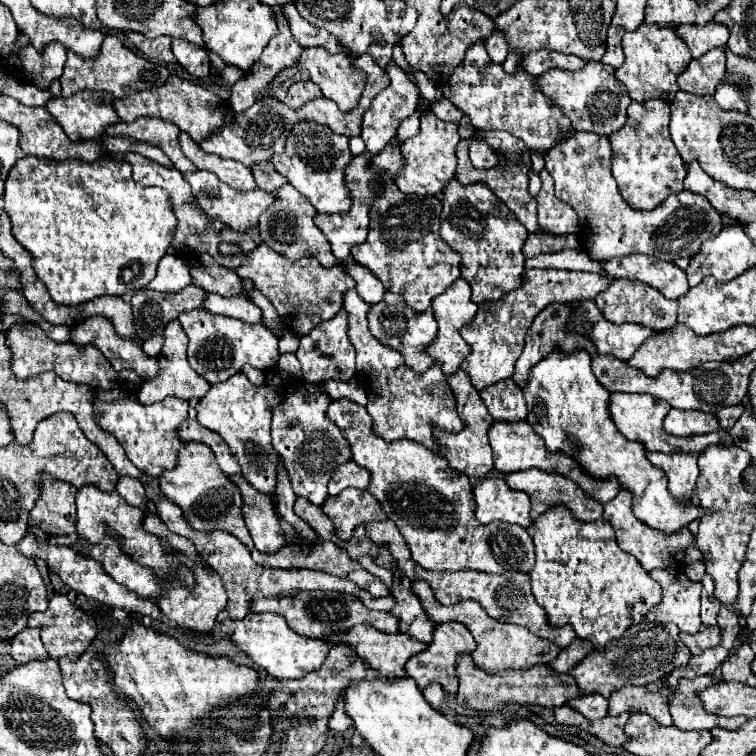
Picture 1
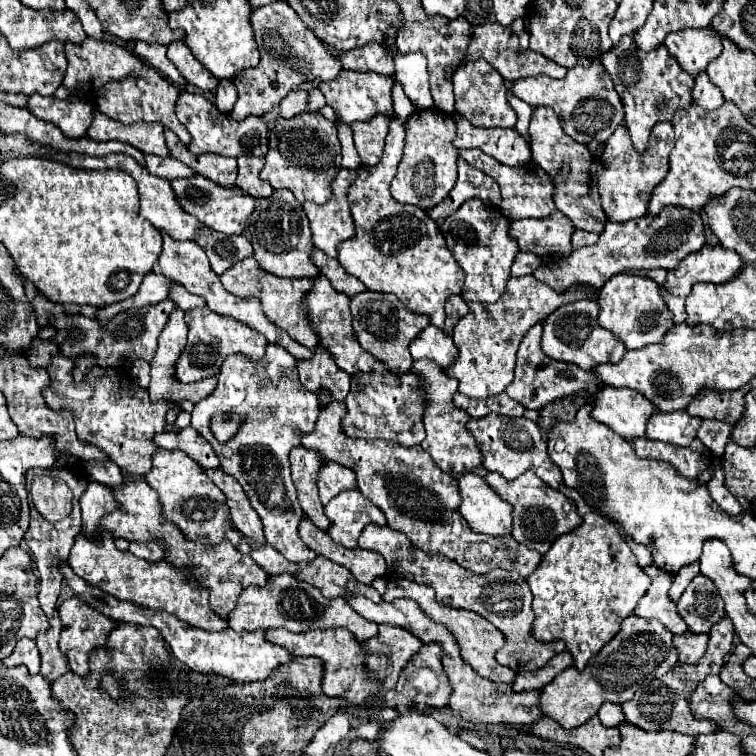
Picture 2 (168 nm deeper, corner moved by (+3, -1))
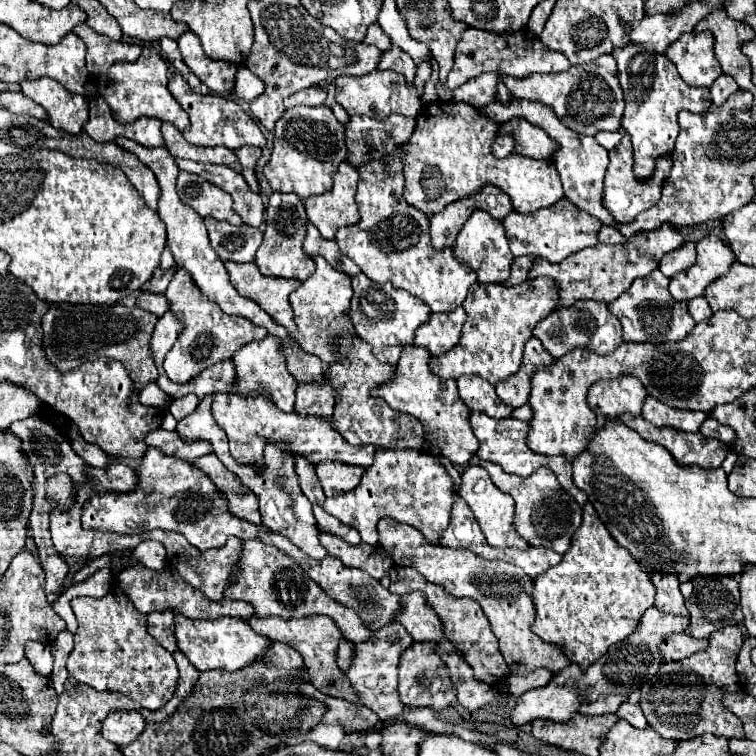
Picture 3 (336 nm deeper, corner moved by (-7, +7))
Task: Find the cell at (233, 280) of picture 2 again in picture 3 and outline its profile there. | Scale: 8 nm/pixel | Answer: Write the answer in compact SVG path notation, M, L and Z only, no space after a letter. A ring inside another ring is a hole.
M225 262L233 288L253 302L257 302L279 326L295 332L293 310L289 304L289 294L301 284L299 280L285 280L285 278L271 278L259 274L253 262L239 264L239 262Z

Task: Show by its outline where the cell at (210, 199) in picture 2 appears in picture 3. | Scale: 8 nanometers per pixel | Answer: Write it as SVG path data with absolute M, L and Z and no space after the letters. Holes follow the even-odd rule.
M179 172L177 176L177 194L183 204L193 208L203 218L225 220L229 224L243 224L239 214L233 212L231 196L221 188L209 184L205 178Z

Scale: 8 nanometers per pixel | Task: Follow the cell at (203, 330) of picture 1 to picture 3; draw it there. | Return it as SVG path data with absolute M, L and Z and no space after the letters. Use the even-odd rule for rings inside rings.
M183 268L175 272L165 292L165 298L169 302L169 310L175 314L175 318L183 326L181 334L177 336L177 342L167 352L165 362L163 362L167 376L177 384L187 384L193 376L197 376L207 366L221 360L229 360L241 346L255 340L263 340L267 336L267 330L263 330L261 326L255 326L253 322L247 322L247 318L227 316L223 310L219 310L219 306L215 306L215 302L211 302L195 286L191 274L187 274L187 270Z

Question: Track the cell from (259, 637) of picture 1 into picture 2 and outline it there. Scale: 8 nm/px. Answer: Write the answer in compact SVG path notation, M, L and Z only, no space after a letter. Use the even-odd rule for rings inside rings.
M61 562L61 574L65 576L67 584L71 586L71 590L81 600L85 600L89 606L93 606L101 614L109 616L111 620L123 620L123 622L137 622L137 624L155 626L161 632L163 640L171 646L171 652L175 654L175 658L179 658L191 670L217 672L221 676L227 676L227 678L239 680L239 682L255 682L255 680L269 678L269 674L277 666L281 666L281 662L289 662L289 660L295 658L283 646L275 646L273 642L269 642L265 638L265 630L253 630L253 632L243 630L241 634L237 634L231 628L225 628L221 632L197 630L197 628L181 622L179 618L173 618L171 614L165 614L163 610L149 610L145 606L137 606L135 602L121 602L121 600L113 598L111 594L105 594L103 590L97 590L95 586L89 586L87 582L81 582L81 578L77 578L77 574L73 574L73 570L67 566L67 562Z

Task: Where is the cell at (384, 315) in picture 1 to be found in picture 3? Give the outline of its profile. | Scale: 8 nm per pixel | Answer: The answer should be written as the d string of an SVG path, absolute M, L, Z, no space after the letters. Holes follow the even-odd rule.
M357 274L353 278L353 298L351 298L351 322L355 326L355 334L365 340L373 350L379 362L397 364L403 344L413 344L413 332L429 320L429 306L407 294L407 290L397 290L389 282L375 284L367 280L365 274Z

